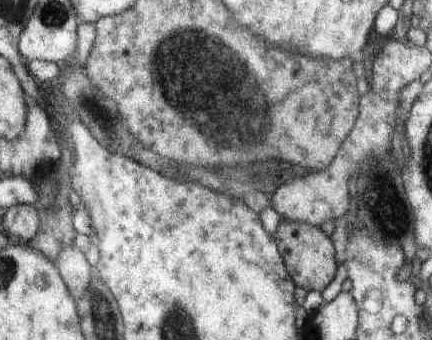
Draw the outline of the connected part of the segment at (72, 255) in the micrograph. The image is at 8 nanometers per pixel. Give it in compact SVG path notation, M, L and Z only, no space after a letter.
M75 244L64 246L55 263L60 277L76 299L85 295L92 277L91 265L84 254Z

